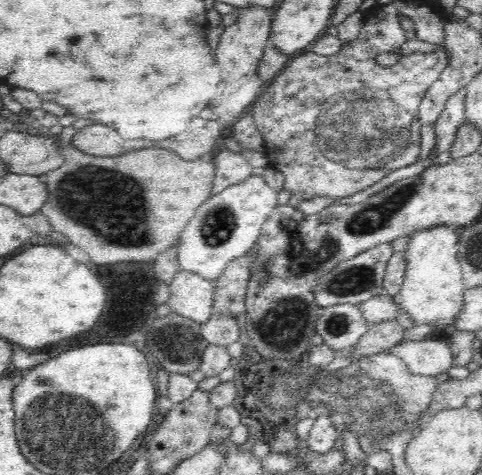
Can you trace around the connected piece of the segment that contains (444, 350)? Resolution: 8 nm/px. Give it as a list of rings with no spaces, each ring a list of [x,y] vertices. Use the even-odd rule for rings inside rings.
[[[440,338],[406,340],[389,349],[401,357],[412,374],[436,376],[447,373],[453,365],[451,346]]]

